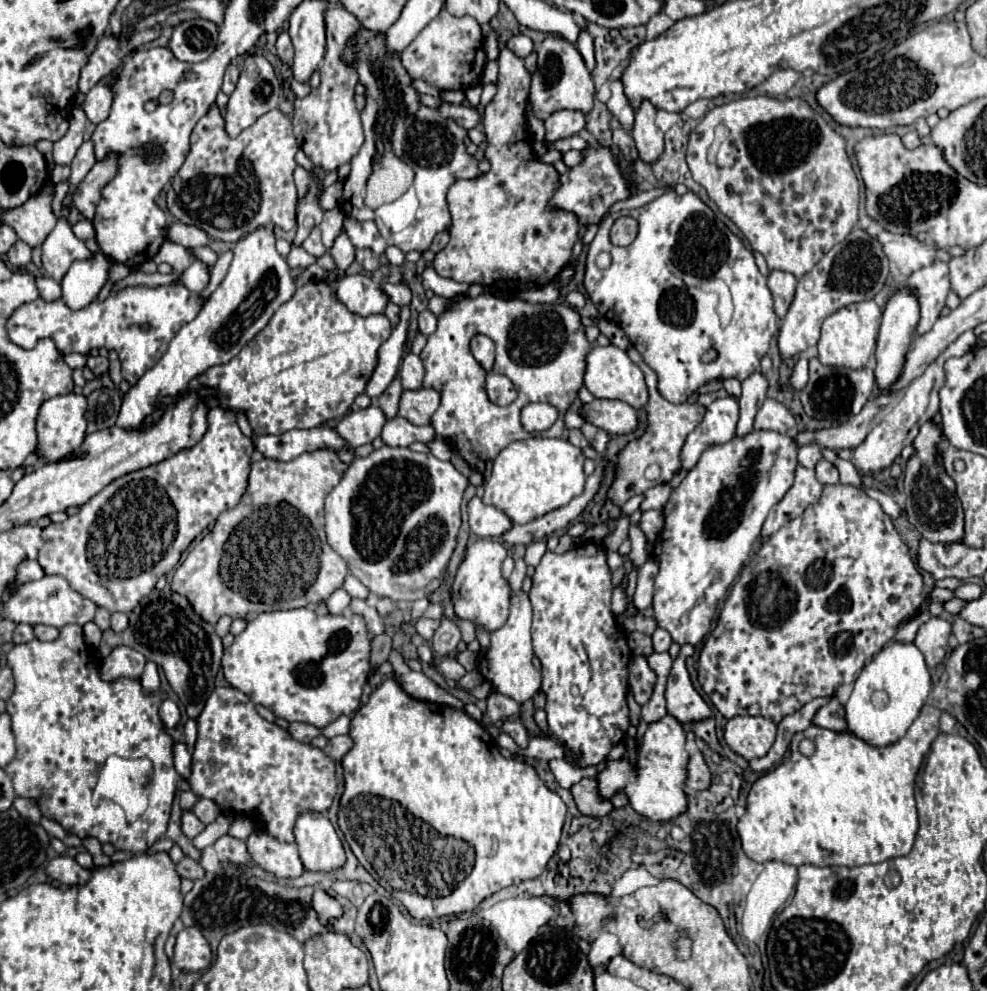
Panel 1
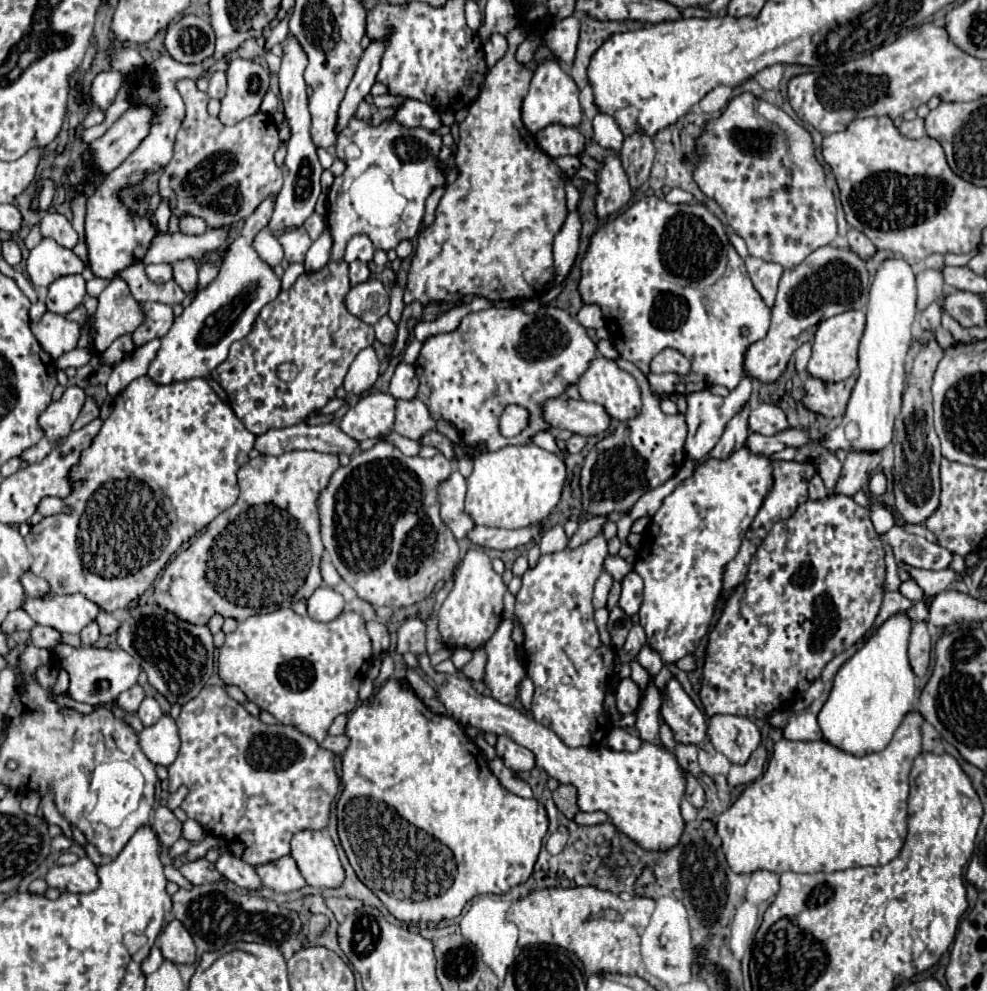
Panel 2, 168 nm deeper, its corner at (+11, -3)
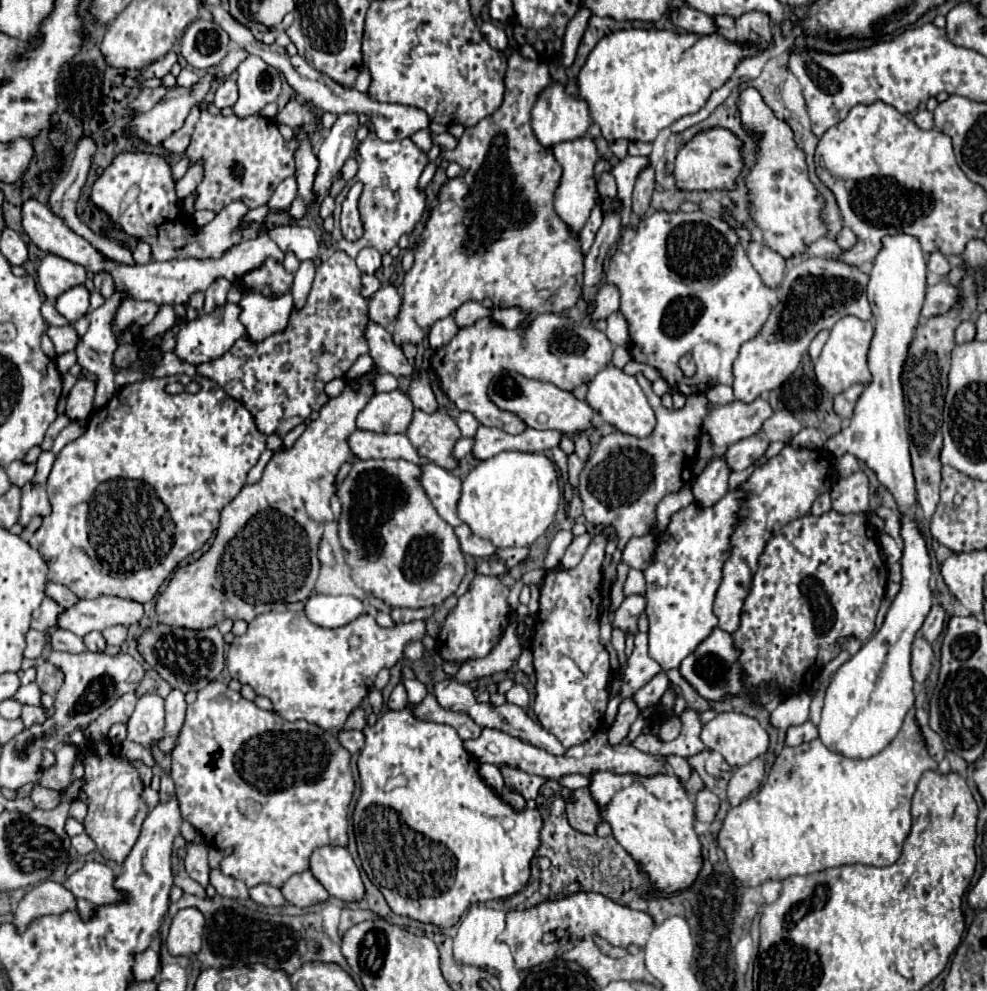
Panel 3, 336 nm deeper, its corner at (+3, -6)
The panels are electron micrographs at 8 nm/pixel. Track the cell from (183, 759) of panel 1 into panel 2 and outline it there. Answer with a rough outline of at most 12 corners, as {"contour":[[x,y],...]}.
{"contour":[[170,715],[138,731],[140,749],[154,765],[168,767],[180,749]]}

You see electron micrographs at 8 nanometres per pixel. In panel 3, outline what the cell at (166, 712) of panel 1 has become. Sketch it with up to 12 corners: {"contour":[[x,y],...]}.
{"contour":[[138,700],[128,740],[150,750],[164,734],[164,700]]}

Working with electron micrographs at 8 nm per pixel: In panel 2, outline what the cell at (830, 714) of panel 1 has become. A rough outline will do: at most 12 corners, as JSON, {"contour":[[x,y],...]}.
{"contour":[[808,709],[790,717],[784,737],[790,741],[822,739],[816,715]]}

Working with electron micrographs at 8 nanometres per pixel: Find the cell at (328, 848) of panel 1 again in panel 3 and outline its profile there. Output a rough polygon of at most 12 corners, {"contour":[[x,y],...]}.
{"contour":[[344,846],[312,852],[310,872],[330,896],[364,898]]}

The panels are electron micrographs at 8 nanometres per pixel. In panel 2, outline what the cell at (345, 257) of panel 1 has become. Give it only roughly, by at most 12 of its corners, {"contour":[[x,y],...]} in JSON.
{"contour":[[328,231],[312,243],[306,271],[322,269],[330,261],[332,239]]}

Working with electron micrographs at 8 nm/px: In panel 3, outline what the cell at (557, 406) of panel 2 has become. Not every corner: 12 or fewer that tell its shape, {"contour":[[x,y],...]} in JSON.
{"contour":[[500,372],[488,396],[530,428],[566,436],[600,414],[554,384]]}

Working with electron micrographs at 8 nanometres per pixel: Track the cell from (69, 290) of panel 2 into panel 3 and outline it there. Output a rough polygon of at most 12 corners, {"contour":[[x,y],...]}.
{"contour":[[82,284],[58,296],[56,310],[76,322],[90,310]]}

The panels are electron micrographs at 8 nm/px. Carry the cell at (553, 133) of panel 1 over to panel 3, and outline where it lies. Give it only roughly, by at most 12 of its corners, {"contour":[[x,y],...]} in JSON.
{"contour":[[588,136],[552,148],[562,166],[554,208],[580,234],[596,204]]}

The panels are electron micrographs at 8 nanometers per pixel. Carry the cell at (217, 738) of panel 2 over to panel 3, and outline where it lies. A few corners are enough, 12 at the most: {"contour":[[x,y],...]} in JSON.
{"contour":[[210,682],[172,750],[226,876],[346,846],[348,750]]}

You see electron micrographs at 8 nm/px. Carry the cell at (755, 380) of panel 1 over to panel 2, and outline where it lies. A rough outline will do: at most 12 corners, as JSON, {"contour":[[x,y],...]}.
{"contour":[[746,405],[706,459],[728,459],[748,437]]}

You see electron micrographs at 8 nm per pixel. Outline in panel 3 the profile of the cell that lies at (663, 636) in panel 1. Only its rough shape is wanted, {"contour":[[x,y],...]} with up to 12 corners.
{"contour":[[658,672],[636,692],[638,708],[656,704],[670,686],[668,676]]}

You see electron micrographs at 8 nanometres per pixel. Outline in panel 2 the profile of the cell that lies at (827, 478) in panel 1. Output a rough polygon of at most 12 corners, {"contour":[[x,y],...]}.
{"contour":[[820,475],[812,477],[808,487],[812,501],[824,499],[828,489]]}

